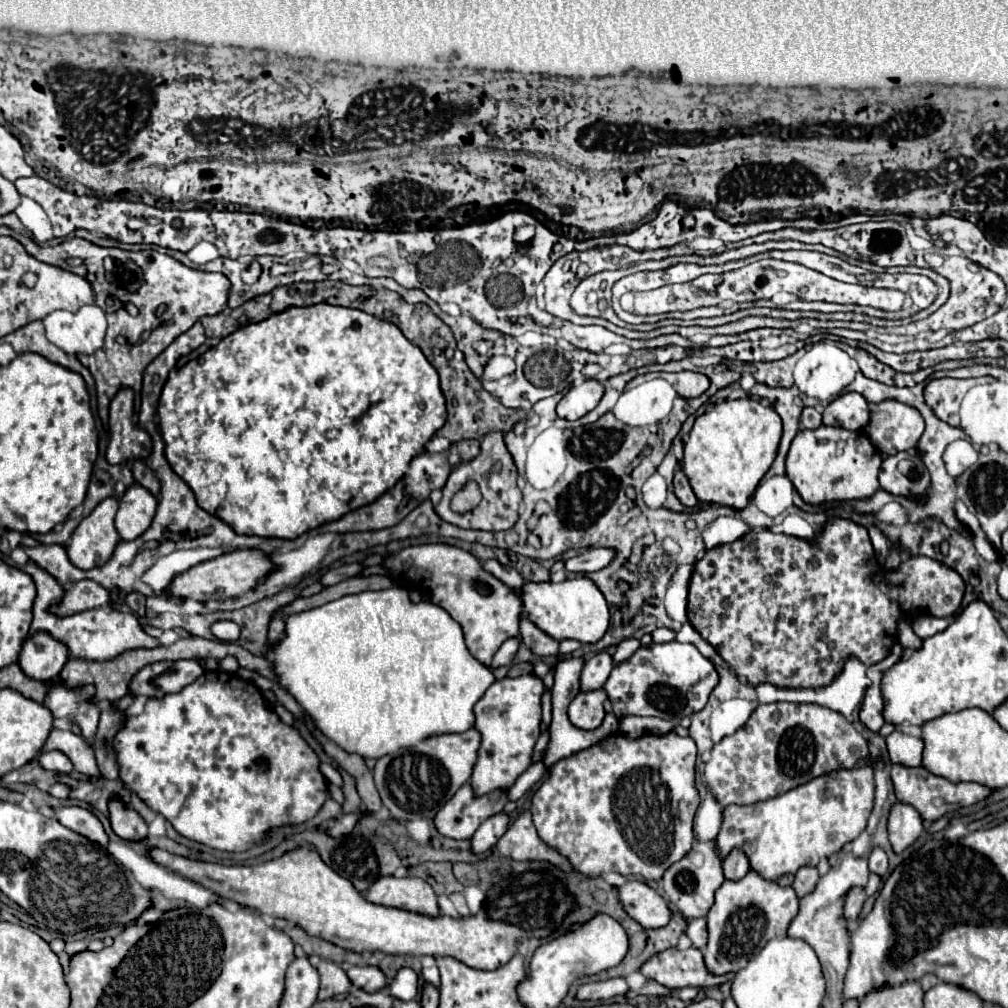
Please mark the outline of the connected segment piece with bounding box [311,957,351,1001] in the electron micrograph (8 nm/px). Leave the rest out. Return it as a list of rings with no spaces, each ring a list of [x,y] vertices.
[[[311,957],[311,963],[319,971],[319,977],[321,977],[321,989],[319,989],[317,1001],[333,999],[333,997],[349,991],[351,981],[349,981],[345,969],[341,969],[337,963],[321,961],[319,957]]]

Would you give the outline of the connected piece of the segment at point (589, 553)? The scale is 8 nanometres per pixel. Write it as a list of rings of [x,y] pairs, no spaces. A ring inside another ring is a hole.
[[[587,549],[585,553],[569,559],[565,563],[565,569],[571,573],[589,573],[589,571],[599,571],[603,569],[607,563],[611,563],[611,559],[615,557],[615,553],[611,549]]]

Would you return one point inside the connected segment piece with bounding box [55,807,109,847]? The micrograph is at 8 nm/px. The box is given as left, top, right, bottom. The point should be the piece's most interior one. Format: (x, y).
(82, 821)

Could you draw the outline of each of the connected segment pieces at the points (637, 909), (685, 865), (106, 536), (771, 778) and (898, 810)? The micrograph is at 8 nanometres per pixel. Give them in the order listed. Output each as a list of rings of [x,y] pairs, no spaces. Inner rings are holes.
[[[629,881],[619,887],[619,899],[627,915],[645,929],[659,929],[671,921],[673,913],[667,901],[643,881]]]
[[[695,841],[695,847],[679,861],[673,863],[665,875],[663,875],[663,889],[669,895],[669,903],[673,909],[677,909],[687,921],[695,917],[705,917],[715,901],[715,891],[725,881],[721,861],[715,851],[715,843],[699,843]]]
[[[103,499],[91,515],[87,515],[71,535],[67,545],[69,561],[79,569],[93,569],[105,565],[121,537],[113,527],[115,513],[119,509],[117,499]]]
[[[771,703],[759,705],[749,721],[733,735],[723,737],[711,751],[711,759],[705,763],[705,783],[713,797],[723,805],[751,805],[757,801],[779,797],[799,785],[809,783],[813,777],[829,775],[839,769],[853,769],[861,759],[869,757],[867,739],[855,731],[855,727],[837,711],[819,705],[797,705],[797,703]]]
[[[895,803],[889,813],[889,841],[895,853],[903,853],[907,847],[911,847],[923,831],[923,819],[921,815],[911,807],[903,803]]]

